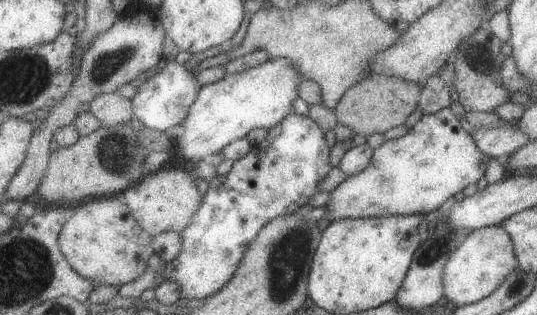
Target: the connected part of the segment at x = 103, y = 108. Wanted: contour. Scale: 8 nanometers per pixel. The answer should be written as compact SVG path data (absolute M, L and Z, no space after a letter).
M117 91L97 96L90 103L90 111L101 120L104 126L109 128L120 123L130 122L134 117L131 98L119 94Z

